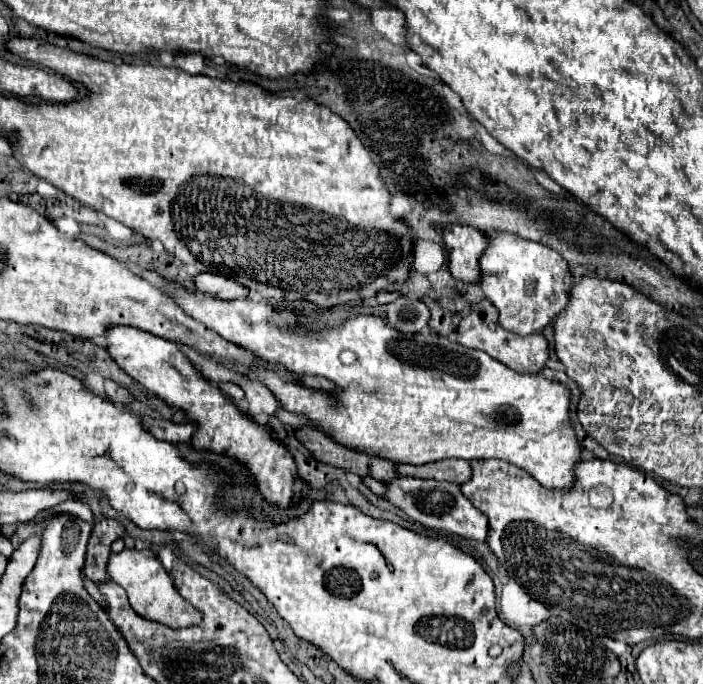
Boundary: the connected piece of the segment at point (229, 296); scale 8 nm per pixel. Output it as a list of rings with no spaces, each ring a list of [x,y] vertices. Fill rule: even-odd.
[[[197,274],[193,278],[195,290],[201,290],[201,294],[213,294],[221,300],[235,300],[235,298],[245,298],[247,296],[247,288],[241,286],[239,282],[233,282],[229,278],[217,276],[217,274]]]

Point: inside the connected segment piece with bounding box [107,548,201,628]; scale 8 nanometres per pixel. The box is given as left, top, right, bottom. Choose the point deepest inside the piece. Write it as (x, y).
(150, 590)

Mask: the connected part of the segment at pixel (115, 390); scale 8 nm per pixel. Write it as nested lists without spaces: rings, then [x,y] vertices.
[[[105,380],[105,394],[107,394],[107,398],[113,402],[113,404],[129,404],[131,400],[133,400],[133,396],[123,388],[123,386],[119,386],[117,382],[113,382],[113,380]]]

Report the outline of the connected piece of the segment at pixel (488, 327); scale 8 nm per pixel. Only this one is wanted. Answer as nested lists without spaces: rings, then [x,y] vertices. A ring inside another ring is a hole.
[[[485,298],[481,302],[473,304],[469,314],[461,318],[455,334],[457,334],[459,344],[487,352],[489,356],[493,356],[495,360],[499,360],[501,364],[505,364],[507,368],[511,368],[515,372],[539,374],[547,366],[547,360],[549,360],[549,342],[543,334],[519,336],[519,334],[509,334],[509,330],[501,330],[499,322],[497,322],[497,308]]]

